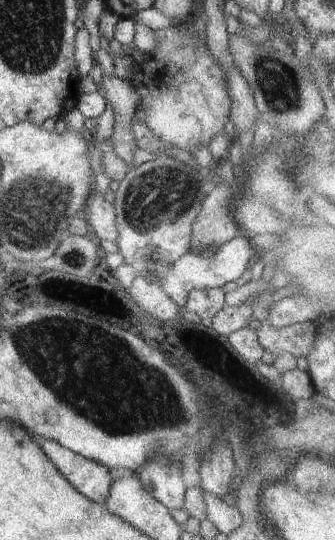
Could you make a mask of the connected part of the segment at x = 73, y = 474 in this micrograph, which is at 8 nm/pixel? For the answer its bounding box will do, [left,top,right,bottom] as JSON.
[32,436,114,507]

